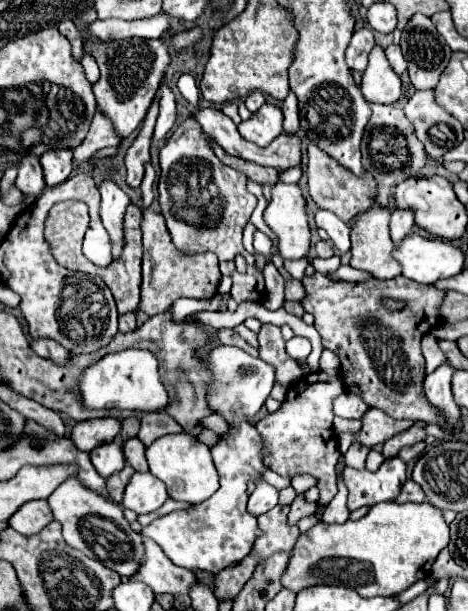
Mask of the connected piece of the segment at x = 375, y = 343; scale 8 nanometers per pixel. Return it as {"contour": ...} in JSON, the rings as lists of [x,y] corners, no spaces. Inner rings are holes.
{"contour":[[[319,272],[303,276],[301,284],[305,288],[301,304],[305,312],[315,316],[315,328],[323,338],[323,348],[339,356],[339,374],[347,388],[357,390],[371,408],[379,408],[393,418],[423,420],[427,424],[439,422],[439,416],[435,416],[435,410],[431,410],[423,394],[425,372],[421,338],[441,324],[439,306],[445,298],[445,290],[433,284],[415,284],[403,276],[393,280],[369,278],[365,282],[331,282]],[[383,298],[405,300],[407,308],[391,312],[383,308]]]}

